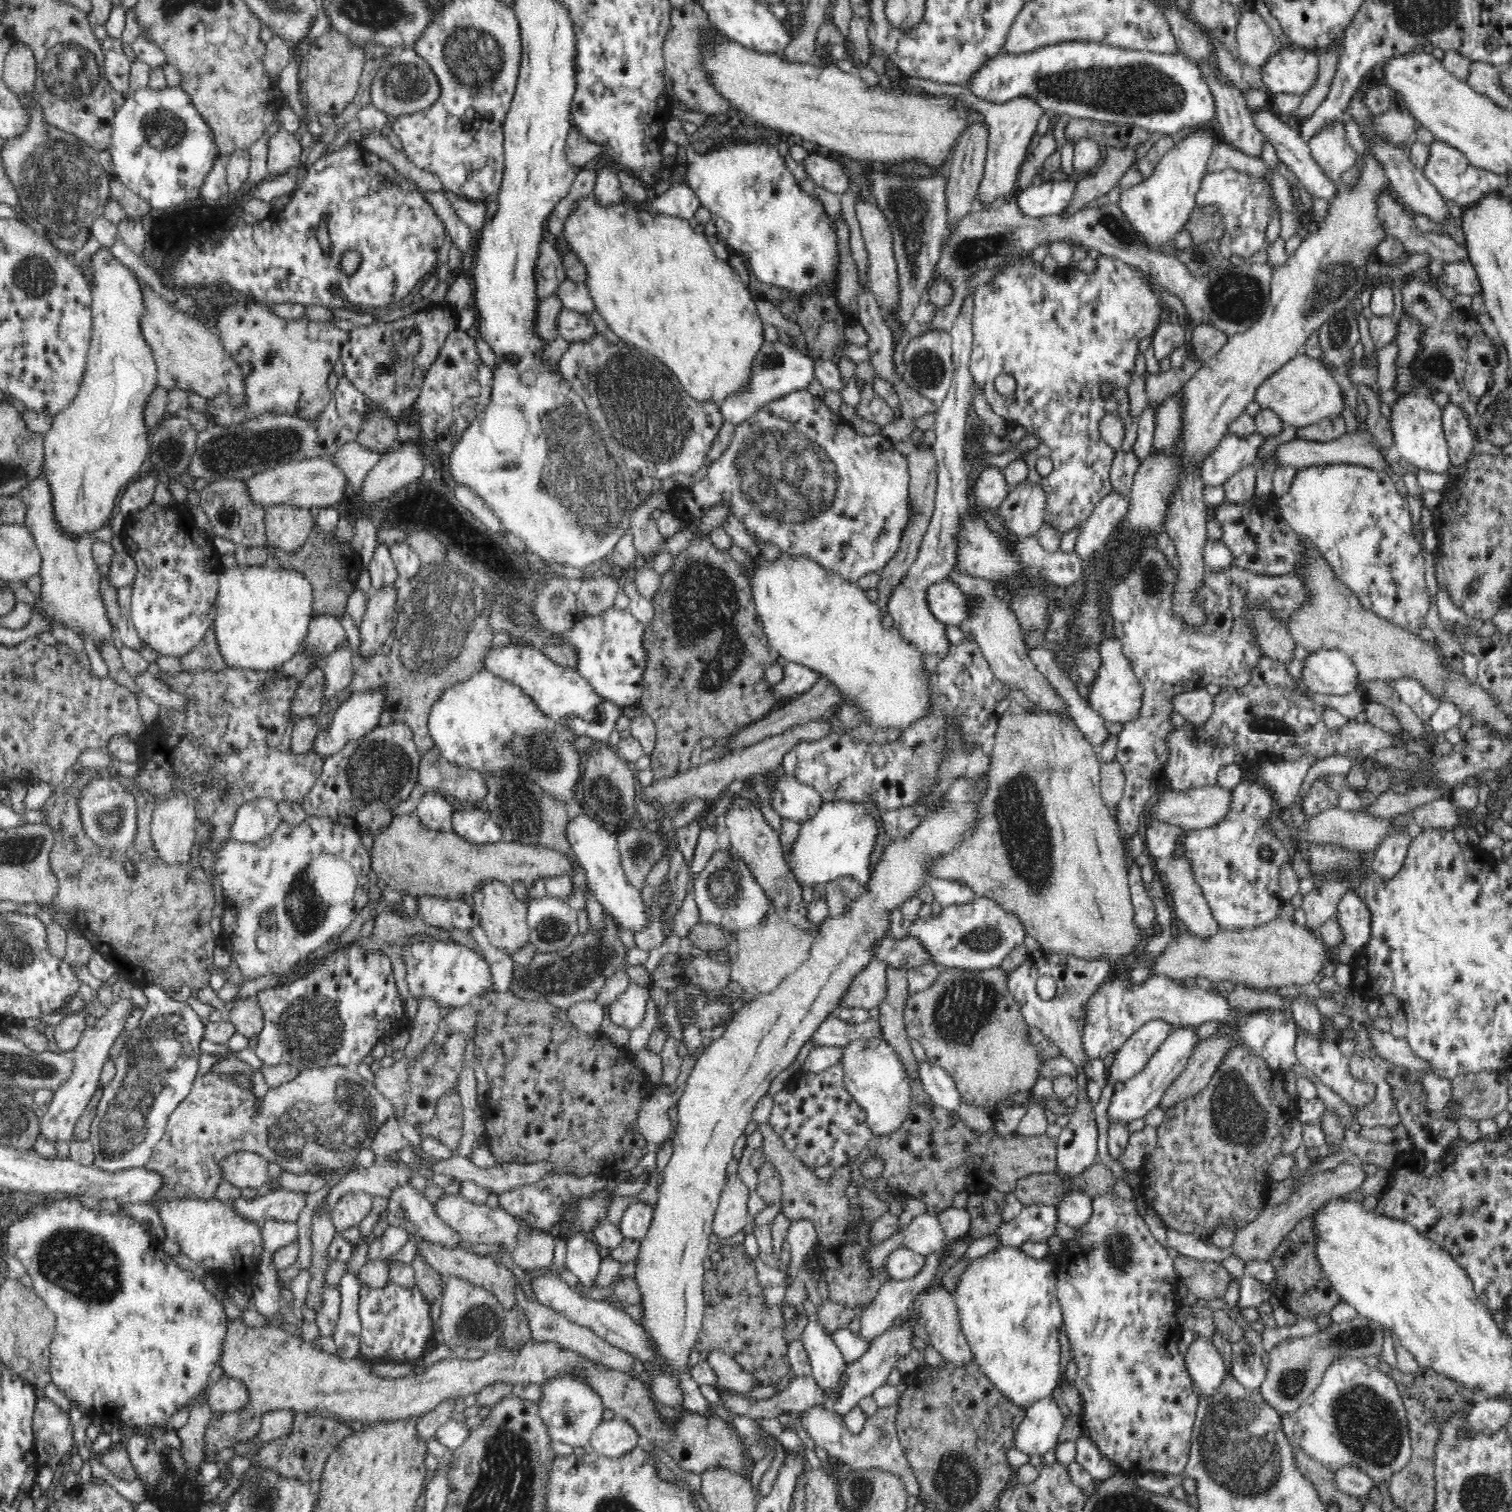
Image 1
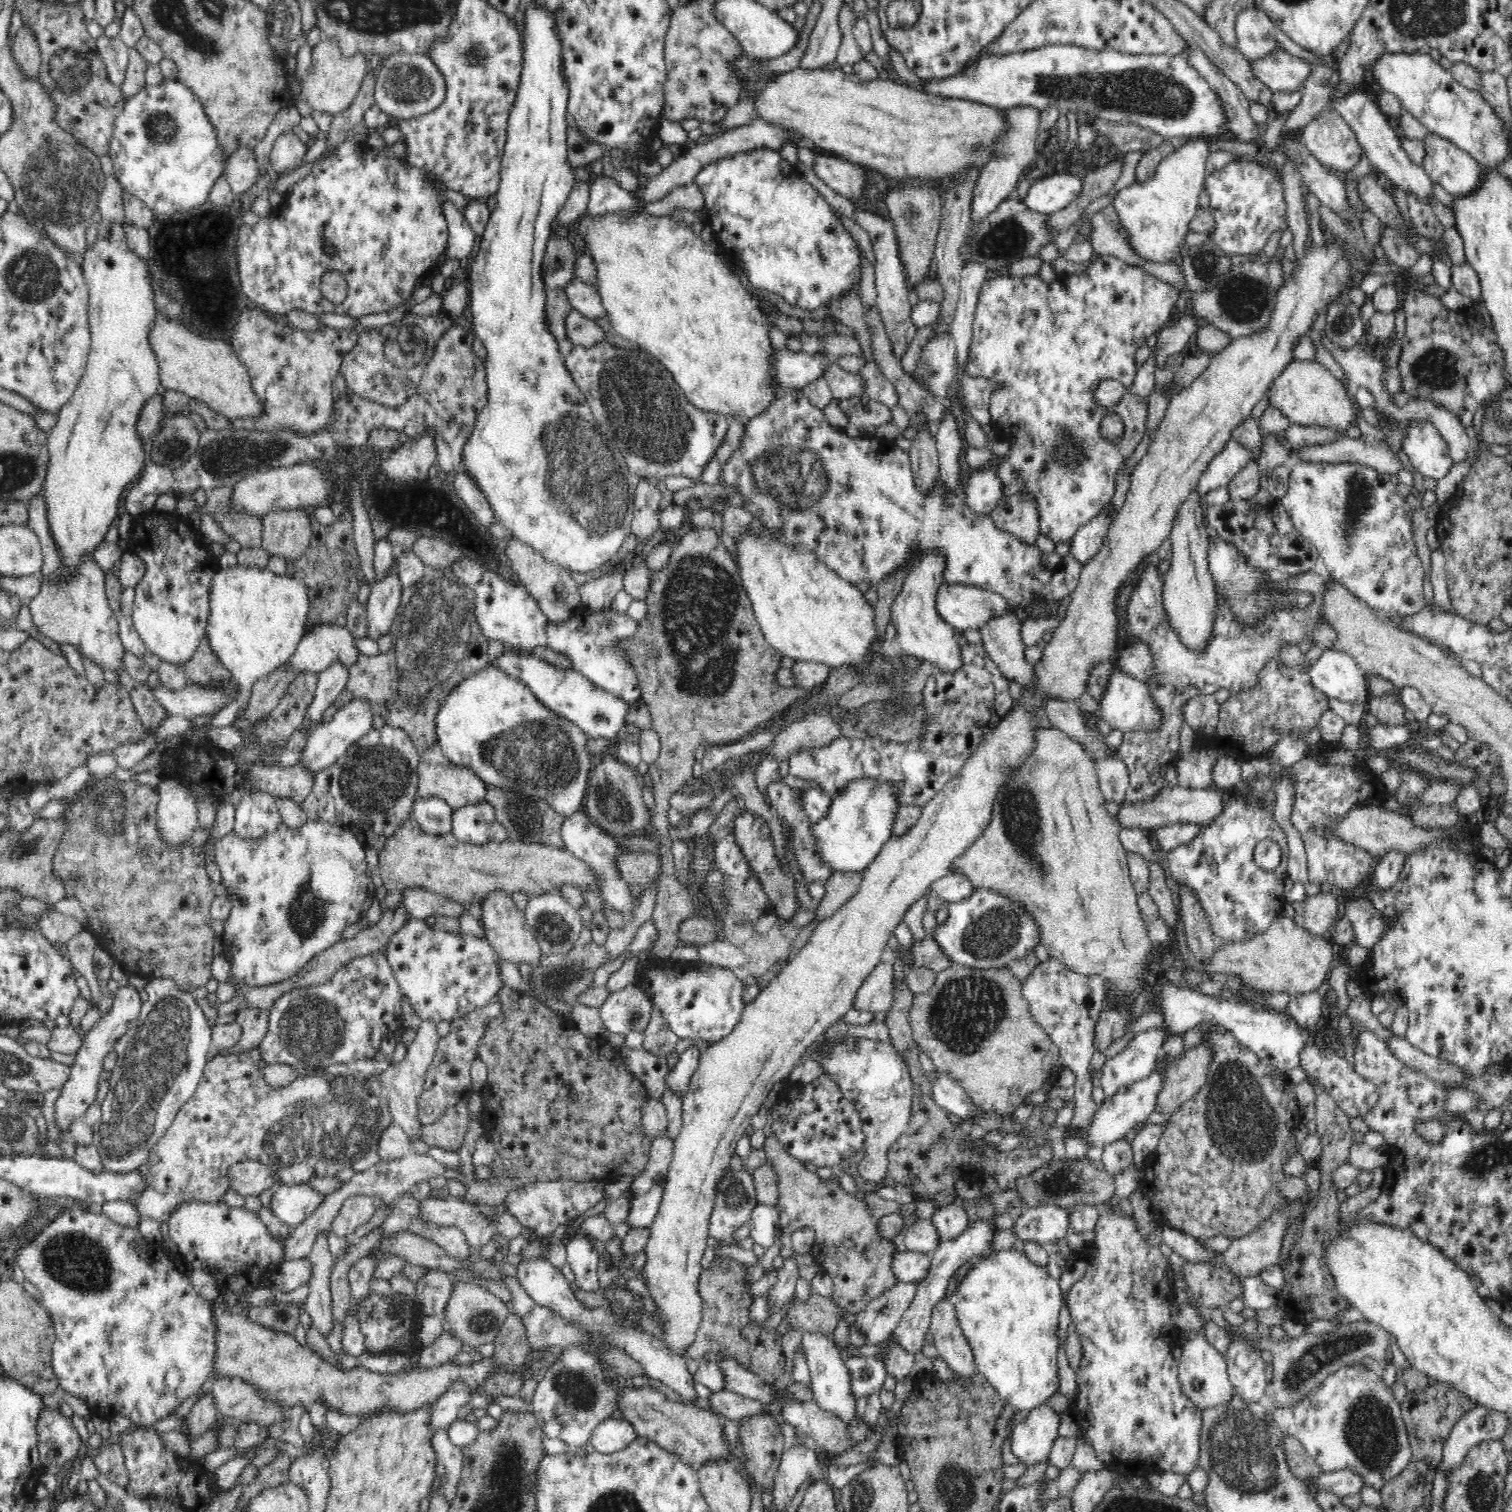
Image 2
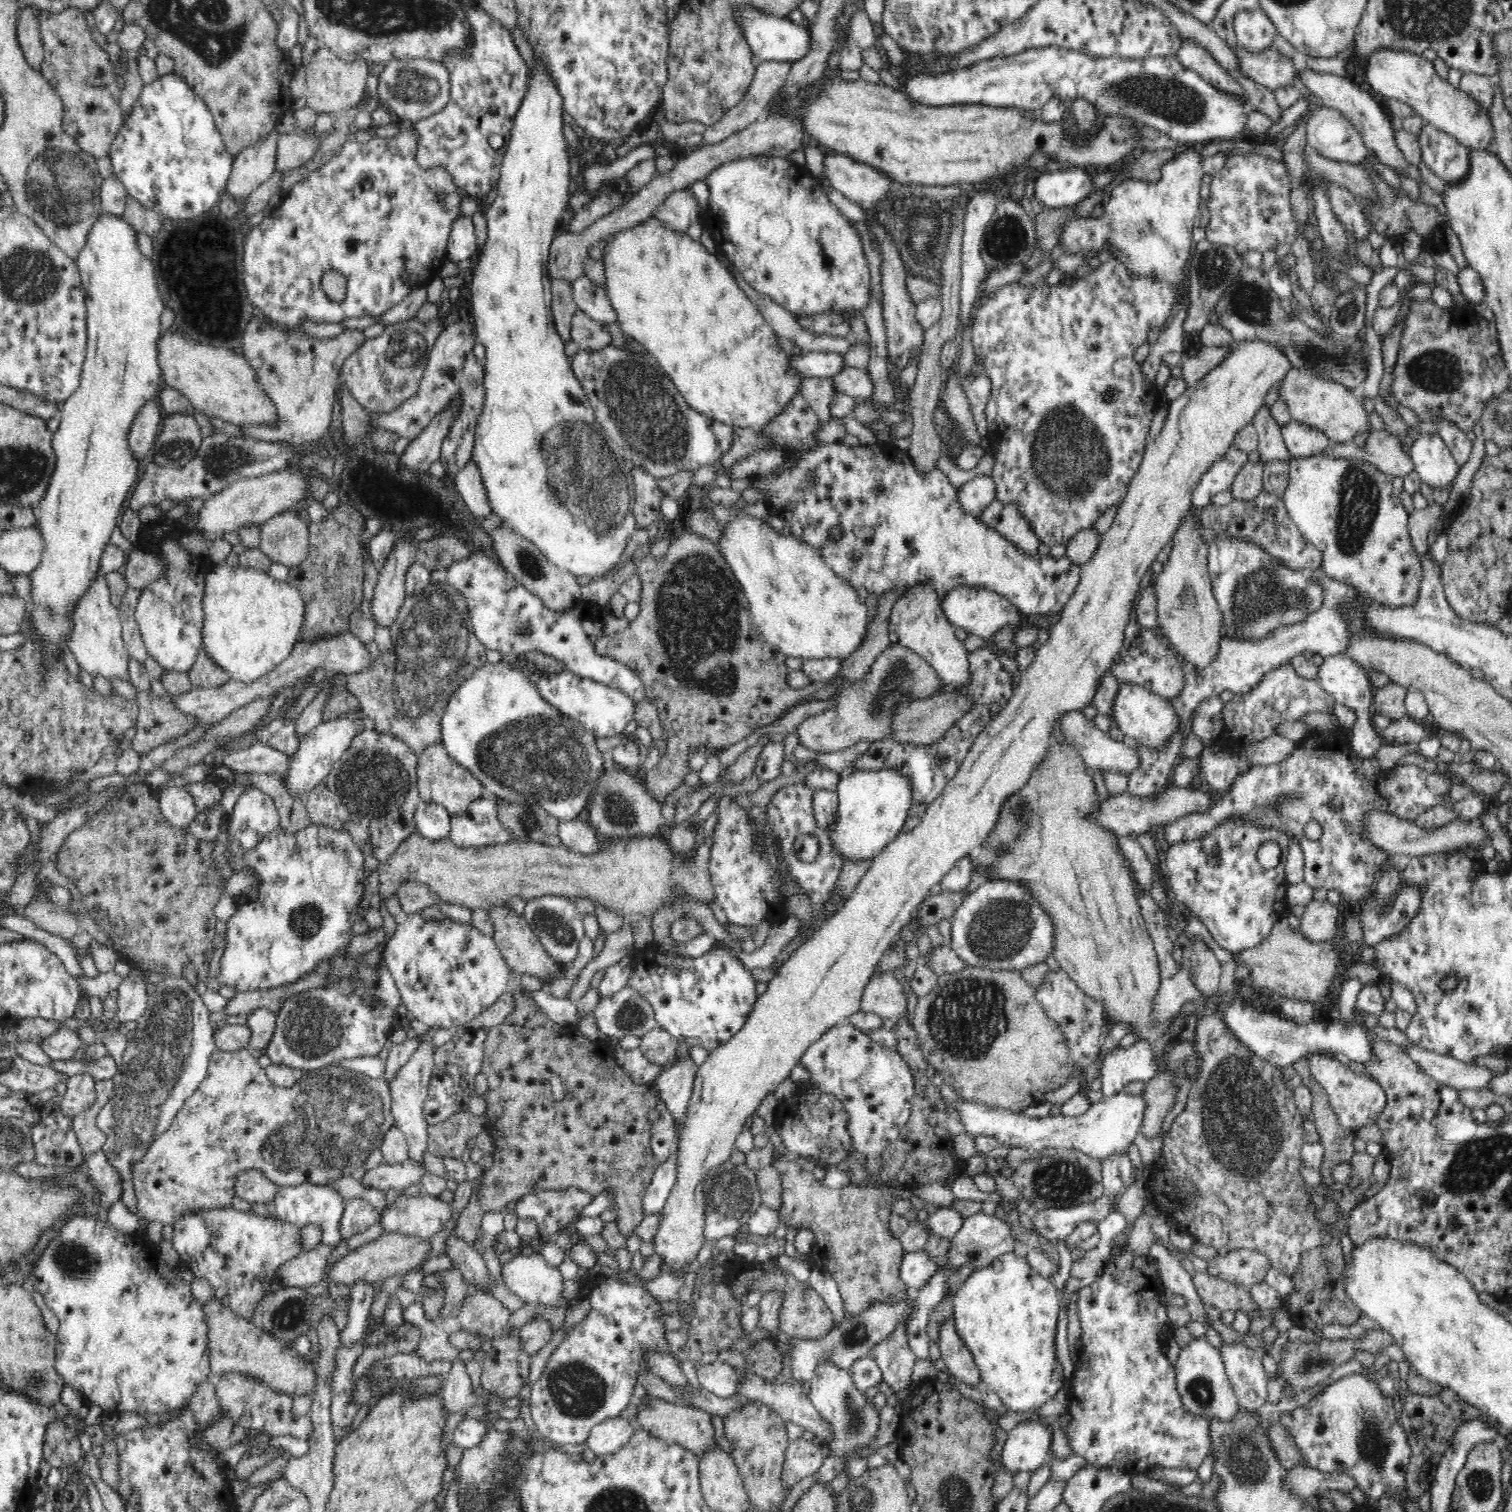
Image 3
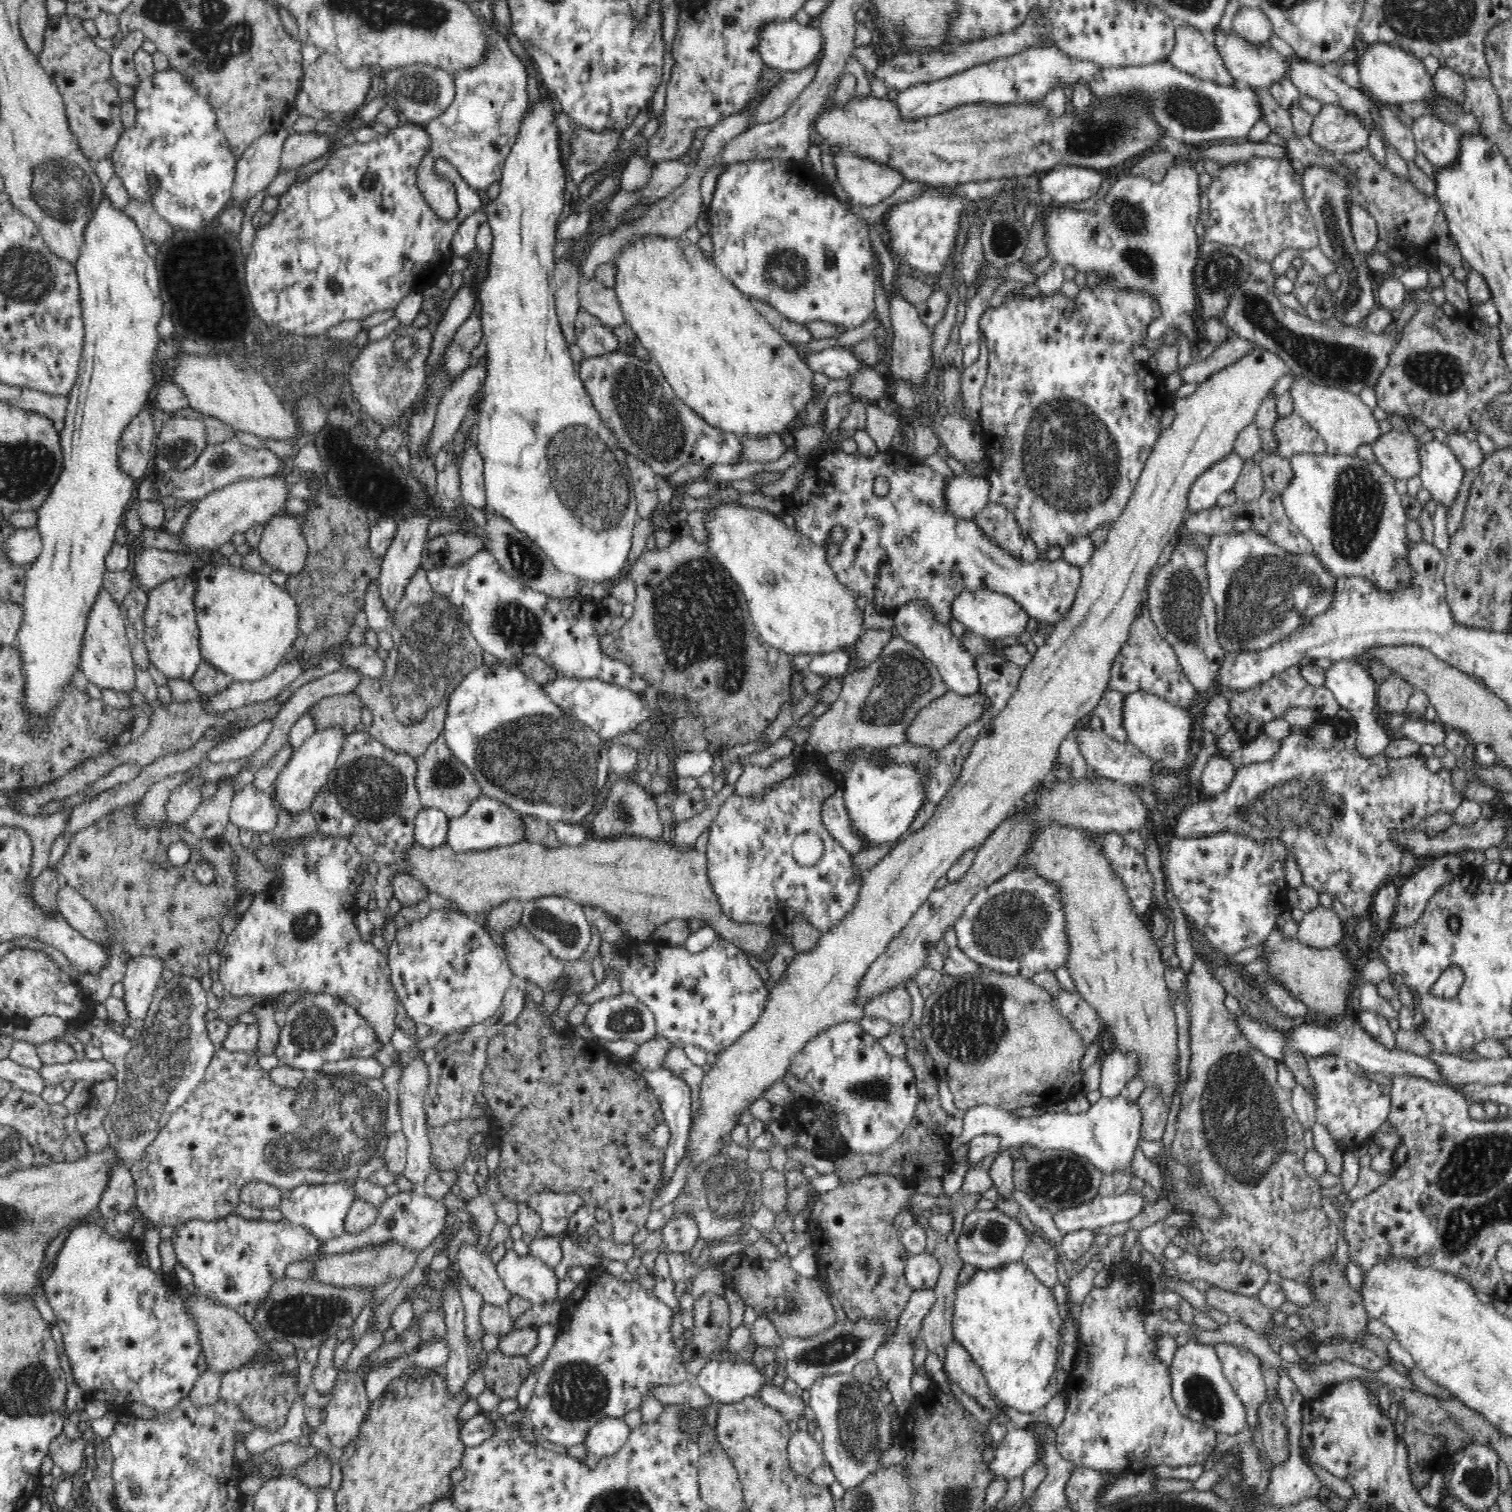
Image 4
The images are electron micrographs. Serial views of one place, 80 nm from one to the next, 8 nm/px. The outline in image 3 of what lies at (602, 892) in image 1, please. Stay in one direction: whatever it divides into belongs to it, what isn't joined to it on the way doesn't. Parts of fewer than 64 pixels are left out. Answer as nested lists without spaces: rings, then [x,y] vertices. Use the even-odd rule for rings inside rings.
[[[580,817],[559,821],[559,837],[568,848],[586,855],[597,853],[605,841],[604,837],[598,835],[597,831]]]

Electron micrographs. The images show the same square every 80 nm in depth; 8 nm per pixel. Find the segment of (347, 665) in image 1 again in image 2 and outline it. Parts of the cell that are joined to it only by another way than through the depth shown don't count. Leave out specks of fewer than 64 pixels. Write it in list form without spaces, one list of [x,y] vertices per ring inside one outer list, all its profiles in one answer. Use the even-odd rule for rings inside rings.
[[[334,662],[327,670],[318,673],[318,684],[314,700],[306,710],[304,726],[314,727],[323,722],[323,712],[331,707],[340,694],[346,691],[350,672],[344,665]]]

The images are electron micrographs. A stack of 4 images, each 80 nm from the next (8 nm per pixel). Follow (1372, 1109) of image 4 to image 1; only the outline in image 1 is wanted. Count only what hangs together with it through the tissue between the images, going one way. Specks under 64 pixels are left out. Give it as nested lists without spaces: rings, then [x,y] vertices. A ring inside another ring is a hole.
[[[1298,1028],[1298,1036],[1296,1036],[1296,1058],[1300,1062],[1300,1066],[1304,1066],[1314,1076],[1318,1076],[1322,1084],[1329,1086],[1336,1094],[1339,1094],[1352,1108],[1360,1110],[1366,1104],[1370,1104],[1376,1096],[1376,1085],[1360,1081],[1352,1078],[1348,1060],[1344,1054],[1338,1049],[1338,1044],[1333,1038],[1322,1039],[1317,1035],[1311,1035],[1308,1031]]]

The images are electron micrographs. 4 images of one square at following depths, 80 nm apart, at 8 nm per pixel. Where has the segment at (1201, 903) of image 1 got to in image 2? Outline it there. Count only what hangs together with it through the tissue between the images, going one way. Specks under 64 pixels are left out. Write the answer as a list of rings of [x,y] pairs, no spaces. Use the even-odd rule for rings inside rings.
[[[1179,886],[1180,910],[1178,917],[1181,929],[1186,934],[1188,949],[1198,959],[1206,960],[1213,952],[1214,934],[1208,924],[1204,909],[1200,906],[1191,888]]]

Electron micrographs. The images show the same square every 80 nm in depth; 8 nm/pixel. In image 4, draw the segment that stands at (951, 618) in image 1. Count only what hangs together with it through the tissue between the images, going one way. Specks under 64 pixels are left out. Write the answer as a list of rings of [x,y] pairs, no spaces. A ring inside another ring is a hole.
[[[964,589],[949,604],[952,618],[966,626],[968,631],[984,636],[988,640],[1008,638],[1008,636],[1027,636],[1030,616],[1016,601],[1008,595],[1002,595],[990,589]]]

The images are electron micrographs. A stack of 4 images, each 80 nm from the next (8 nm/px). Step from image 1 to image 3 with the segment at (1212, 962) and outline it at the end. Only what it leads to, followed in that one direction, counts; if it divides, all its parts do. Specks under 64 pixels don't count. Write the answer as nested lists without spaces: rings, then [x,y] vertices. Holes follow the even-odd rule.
[[[1287,916],[1274,924],[1269,936],[1265,937],[1260,945],[1252,950],[1238,950],[1238,962],[1250,966],[1253,986],[1258,986],[1258,990],[1266,986],[1276,996],[1296,998],[1315,1004],[1320,1004],[1322,998],[1330,995],[1332,982],[1342,970],[1338,951],[1330,942],[1308,941],[1299,929],[1290,928]]]

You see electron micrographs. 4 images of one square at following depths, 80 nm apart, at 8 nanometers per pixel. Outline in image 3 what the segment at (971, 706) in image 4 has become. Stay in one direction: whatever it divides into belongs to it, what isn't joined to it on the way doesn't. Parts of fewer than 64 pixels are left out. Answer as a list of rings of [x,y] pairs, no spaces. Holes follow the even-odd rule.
[[[944,692],[930,699],[922,701],[901,702],[892,708],[892,736],[890,739],[896,743],[913,743],[928,745],[938,743],[945,733],[952,729],[968,712],[975,703],[967,696]]]

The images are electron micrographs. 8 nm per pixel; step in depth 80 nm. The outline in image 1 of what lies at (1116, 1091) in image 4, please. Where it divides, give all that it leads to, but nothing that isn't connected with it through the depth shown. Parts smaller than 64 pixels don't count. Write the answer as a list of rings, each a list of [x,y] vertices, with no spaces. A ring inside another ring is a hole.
[[[1154,1018],[1145,1022],[1136,1032],[1120,1047],[1120,1050],[1114,1057],[1113,1064],[1110,1066],[1109,1071],[1105,1074],[1105,1085],[1101,1090],[1099,1102],[1094,1107],[1094,1114],[1096,1115],[1096,1130],[1098,1132],[1098,1154],[1102,1160],[1102,1164],[1107,1170],[1115,1176],[1116,1181],[1125,1181],[1128,1171],[1123,1167],[1118,1159],[1114,1159],[1108,1152],[1108,1126],[1110,1125],[1107,1115],[1107,1108],[1109,1107],[1110,1099],[1115,1093],[1114,1084],[1122,1084],[1126,1080],[1130,1080],[1136,1076],[1138,1072],[1150,1062],[1150,1058],[1154,1056],[1154,1052],[1158,1050],[1158,1046],[1166,1040],[1166,1036],[1170,1034],[1172,1028],[1165,1020]],[[1118,1082],[1118,1083],[1117,1083]]]

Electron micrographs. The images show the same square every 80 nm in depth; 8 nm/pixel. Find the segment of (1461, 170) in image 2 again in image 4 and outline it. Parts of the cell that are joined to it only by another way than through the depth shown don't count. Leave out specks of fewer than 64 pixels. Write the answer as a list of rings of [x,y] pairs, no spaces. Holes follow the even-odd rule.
[[[1422,115],[1413,120],[1411,131],[1417,149],[1422,150],[1438,171],[1448,171],[1458,164],[1461,144],[1456,128],[1439,122],[1432,115]]]

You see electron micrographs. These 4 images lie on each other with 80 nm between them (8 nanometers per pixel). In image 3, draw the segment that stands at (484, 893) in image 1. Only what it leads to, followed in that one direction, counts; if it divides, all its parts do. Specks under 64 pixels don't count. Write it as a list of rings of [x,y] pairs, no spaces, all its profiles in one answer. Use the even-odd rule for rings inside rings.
[[[506,902],[492,904],[488,908],[488,912],[494,928],[492,938],[497,948],[500,949],[500,954],[504,957],[506,964],[511,968],[511,972],[531,974],[532,976],[537,976],[540,981],[544,980],[548,974],[558,972],[557,960],[548,955],[522,914],[516,914]]]

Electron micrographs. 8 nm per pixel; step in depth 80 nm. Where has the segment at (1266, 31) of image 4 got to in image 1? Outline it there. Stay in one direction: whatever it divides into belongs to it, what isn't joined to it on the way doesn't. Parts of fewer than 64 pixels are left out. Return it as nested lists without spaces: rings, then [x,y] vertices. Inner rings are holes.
[[[1255,10],[1240,17],[1235,35],[1238,58],[1252,68],[1261,67],[1278,50],[1269,23]]]

